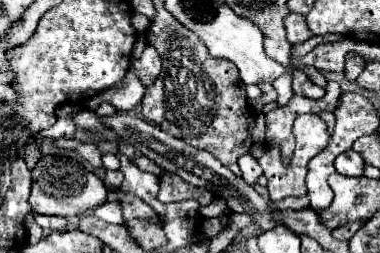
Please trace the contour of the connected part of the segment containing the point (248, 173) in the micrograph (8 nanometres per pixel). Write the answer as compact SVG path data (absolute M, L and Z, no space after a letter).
M244 154L240 160L238 160L238 166L240 166L240 172L242 172L242 178L250 184L254 184L258 180L258 176L262 174L262 168L258 164L258 160L252 156L252 154Z

